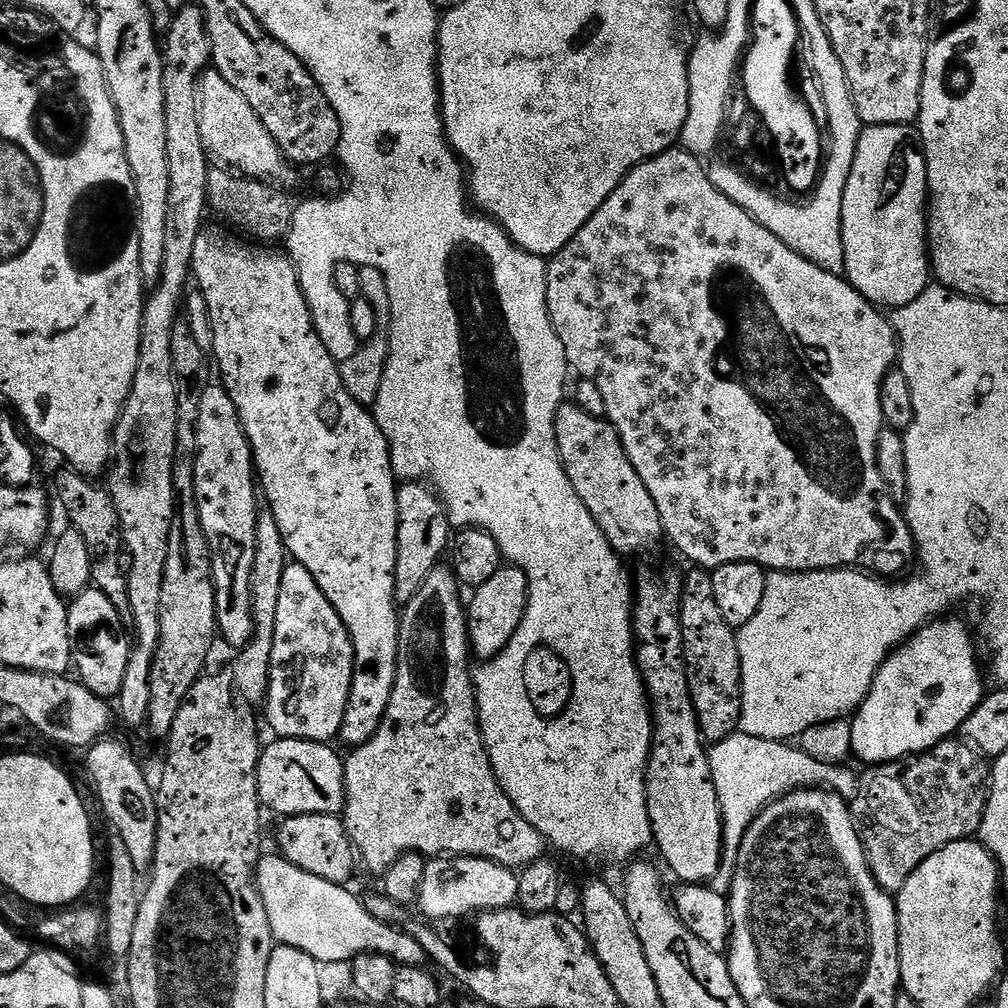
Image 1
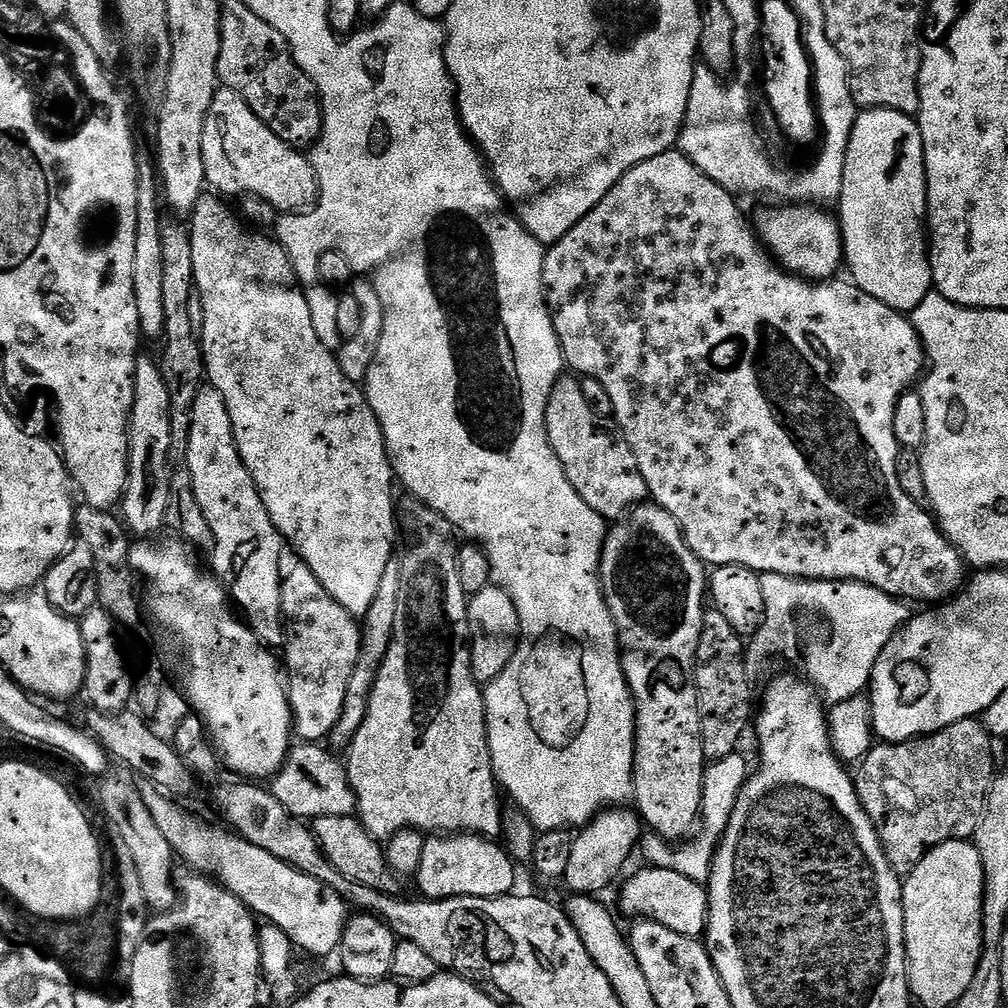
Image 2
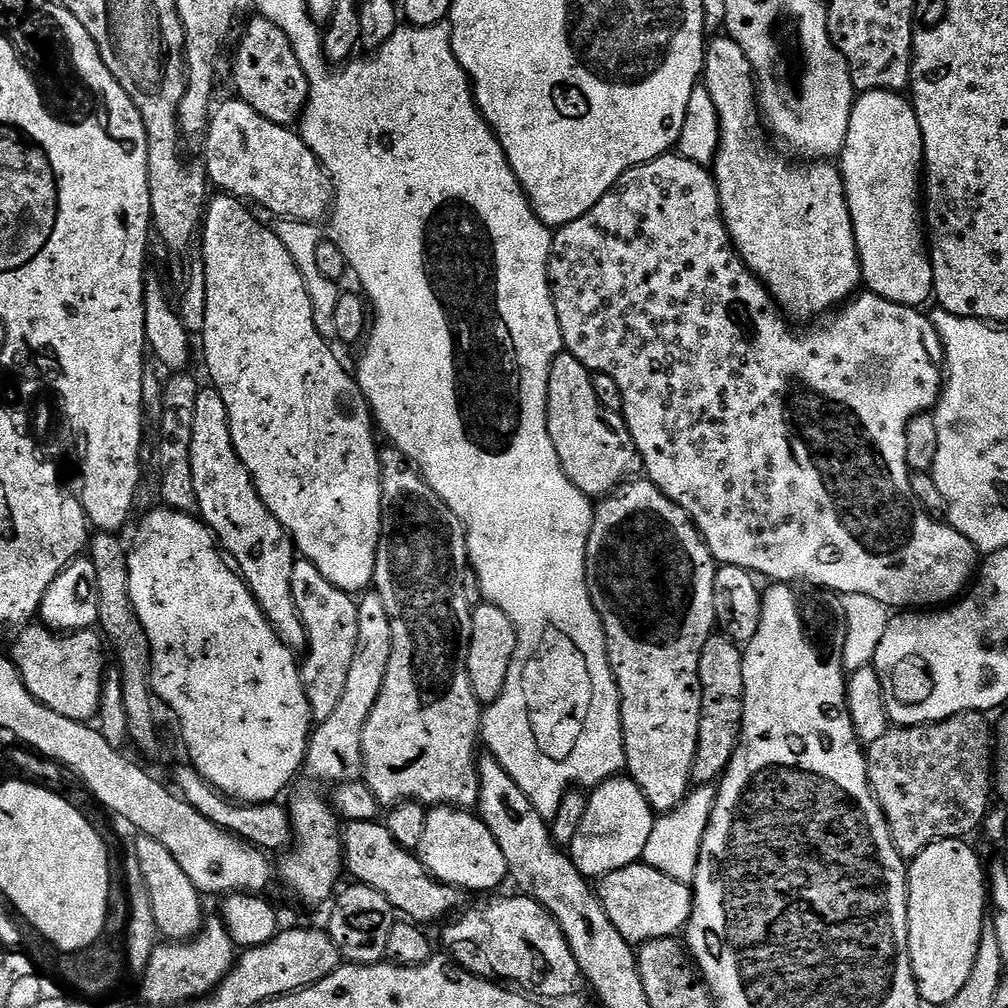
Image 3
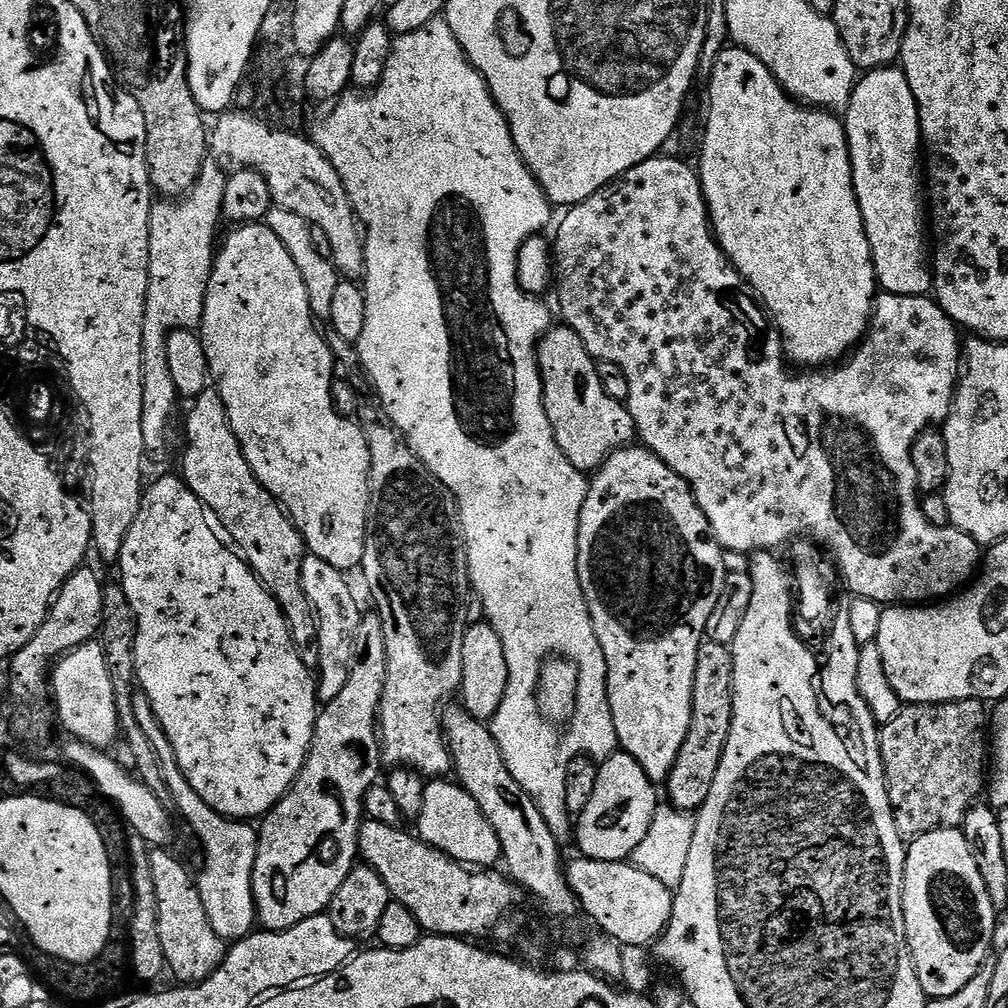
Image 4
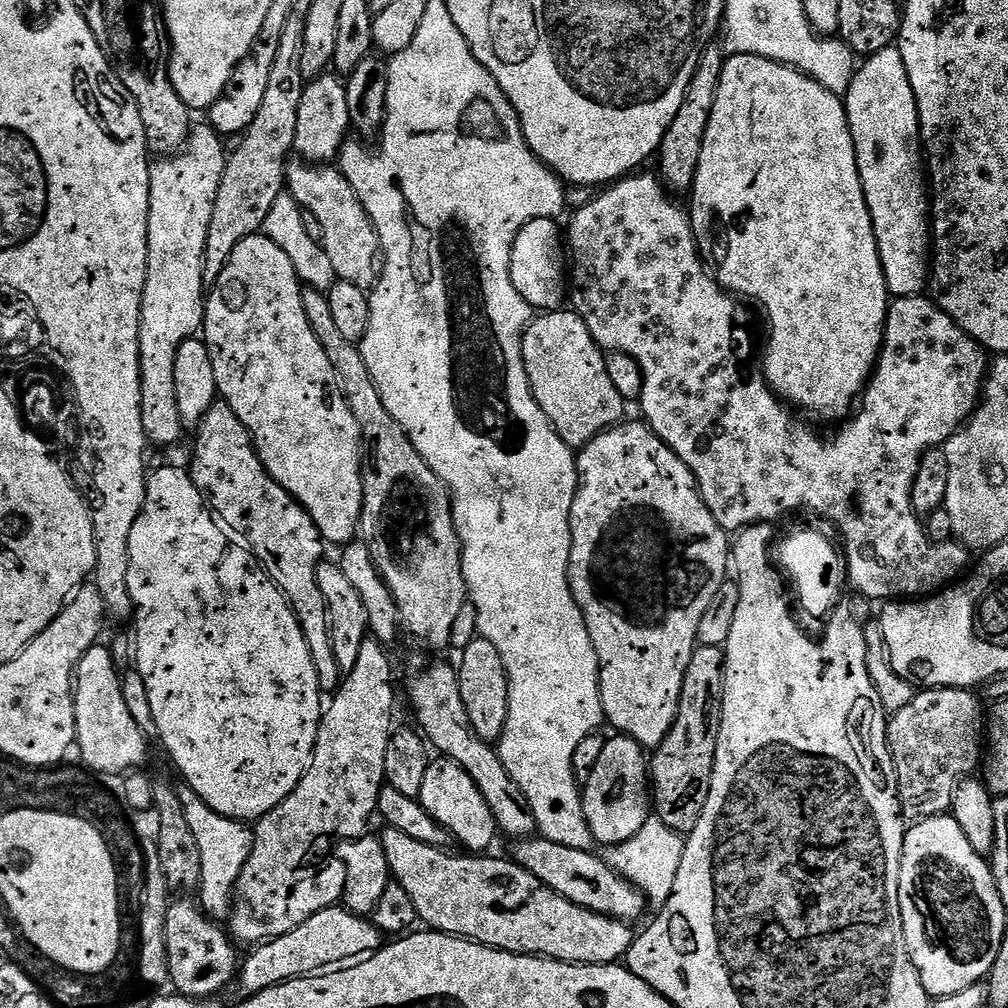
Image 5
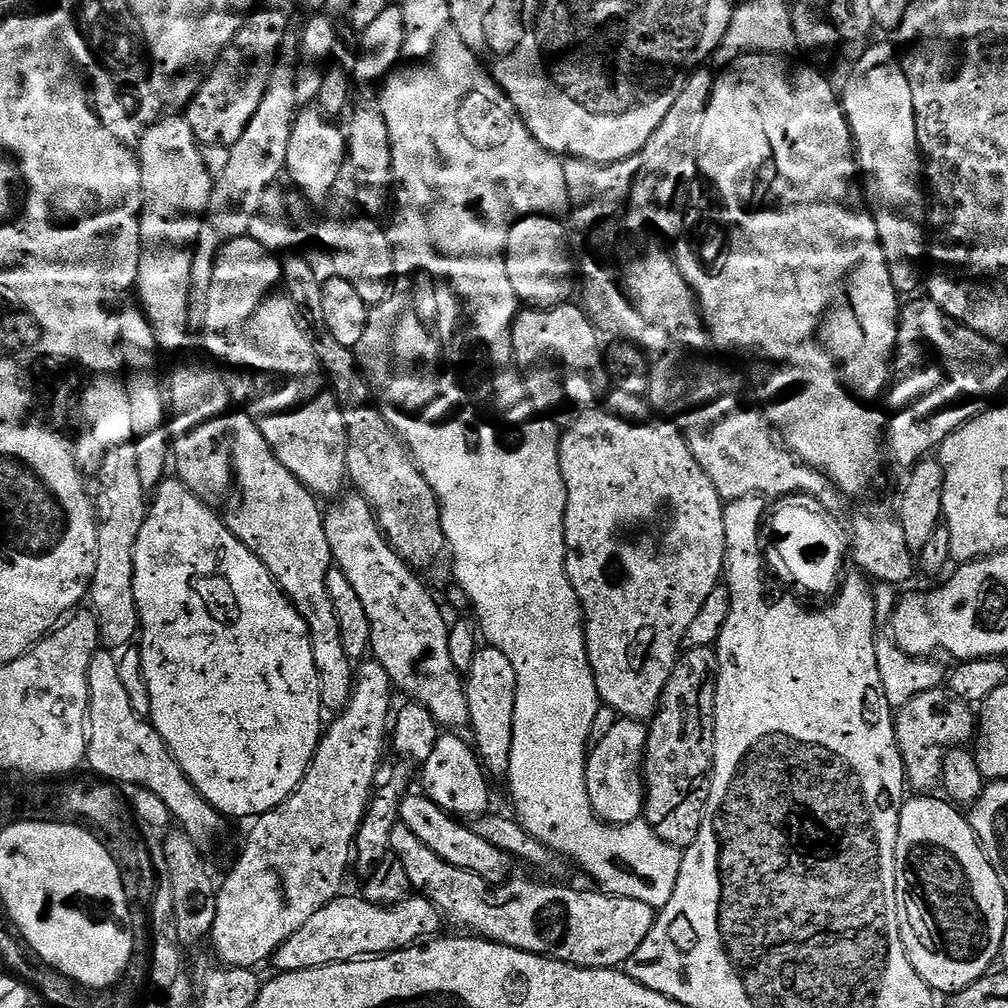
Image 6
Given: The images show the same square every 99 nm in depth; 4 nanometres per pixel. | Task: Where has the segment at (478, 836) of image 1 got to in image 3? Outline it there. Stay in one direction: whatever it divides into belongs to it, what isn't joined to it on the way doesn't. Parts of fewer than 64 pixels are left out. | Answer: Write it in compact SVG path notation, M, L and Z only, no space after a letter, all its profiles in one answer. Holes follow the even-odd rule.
M389 447L387 451L380 466L382 518L372 584L390 618L392 649L378 702L374 702L374 710L370 710L362 730L362 780L381 806L417 800L425 806L472 810L480 802L476 744L478 748L482 736L482 705L474 698L466 670L472 608L462 594L459 578L460 571L469 567L468 540L462 522L434 494L419 471L396 448Z

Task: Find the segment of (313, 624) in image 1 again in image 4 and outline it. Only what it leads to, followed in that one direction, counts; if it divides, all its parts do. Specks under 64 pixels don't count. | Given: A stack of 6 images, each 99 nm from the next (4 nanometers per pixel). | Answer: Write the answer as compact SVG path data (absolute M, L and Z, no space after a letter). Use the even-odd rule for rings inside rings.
M308 554L302 562L302 578L300 585L312 607L316 617L316 658L318 668L318 696L327 702L338 698L346 686L346 678L350 678L354 659L354 634L358 634L362 609L348 585L349 577L339 572L330 562L322 562L322 558Z

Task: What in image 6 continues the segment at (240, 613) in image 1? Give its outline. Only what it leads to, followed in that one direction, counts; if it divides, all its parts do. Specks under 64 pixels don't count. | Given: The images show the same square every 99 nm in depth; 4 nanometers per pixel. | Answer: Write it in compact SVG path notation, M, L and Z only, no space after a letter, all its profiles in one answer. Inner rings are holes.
M243 410L236 411L236 413L233 411L226 420L232 449L234 495L227 501L228 509L223 509L223 522L259 558L262 566L270 570L270 574L276 579L284 595L306 622L312 639L314 666L318 670L320 679L320 702L329 713L339 714L343 712L352 696L354 664L348 659L346 650L342 650L342 634L338 634L338 618L334 614L334 602L330 602L330 594L326 586L328 572L334 565L330 542L326 542L325 509L320 508L321 501L313 496L306 486L302 486L302 482L298 482L298 478L294 478L294 474L290 474L290 470L282 466L282 462L278 462L274 450L270 450L270 442L266 442L262 430L258 430L254 418L250 418Z

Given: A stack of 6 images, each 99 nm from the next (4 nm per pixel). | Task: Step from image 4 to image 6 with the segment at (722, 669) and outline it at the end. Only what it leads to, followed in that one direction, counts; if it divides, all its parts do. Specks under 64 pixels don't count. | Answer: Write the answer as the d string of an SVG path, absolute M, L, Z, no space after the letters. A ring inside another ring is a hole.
M715 647L687 649L677 660L660 695L660 707L648 724L643 819L662 842L681 850L687 850L698 838L710 798L716 737L717 671Z

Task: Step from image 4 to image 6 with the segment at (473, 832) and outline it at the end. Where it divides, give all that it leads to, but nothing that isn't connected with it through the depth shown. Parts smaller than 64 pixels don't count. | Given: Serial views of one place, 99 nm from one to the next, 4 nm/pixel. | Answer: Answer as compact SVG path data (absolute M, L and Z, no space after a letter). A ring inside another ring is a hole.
M441 735L438 746L434 746L434 754L430 754L428 761L422 765L422 772L424 772L422 792L453 818L475 818L489 811L488 780L490 781L490 776L481 764L480 757L476 755L475 747L465 737L464 741L460 736L463 735Z

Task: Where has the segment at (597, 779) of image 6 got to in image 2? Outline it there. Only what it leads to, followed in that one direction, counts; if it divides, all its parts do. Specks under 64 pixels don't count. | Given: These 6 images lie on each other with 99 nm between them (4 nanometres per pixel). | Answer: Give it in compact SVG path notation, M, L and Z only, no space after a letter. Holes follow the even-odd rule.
M605 810L596 816L588 825L575 833L570 862L566 866L563 887L569 888L569 893L578 896L595 897L596 892L608 888L616 879L621 879L620 871L628 864L632 851L637 851L642 840L642 821L635 811Z

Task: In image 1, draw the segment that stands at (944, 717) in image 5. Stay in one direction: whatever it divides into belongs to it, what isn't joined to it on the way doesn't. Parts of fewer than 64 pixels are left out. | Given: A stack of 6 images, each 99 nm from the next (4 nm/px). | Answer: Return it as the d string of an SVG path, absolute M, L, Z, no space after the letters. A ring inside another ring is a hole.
M960 738L943 740L928 752L917 752L888 764L878 764L860 776L858 794L850 801L852 819L868 852L868 865L884 891L895 894L906 886L906 878L938 850L959 840L973 839L982 826L990 787L990 764L971 744Z

